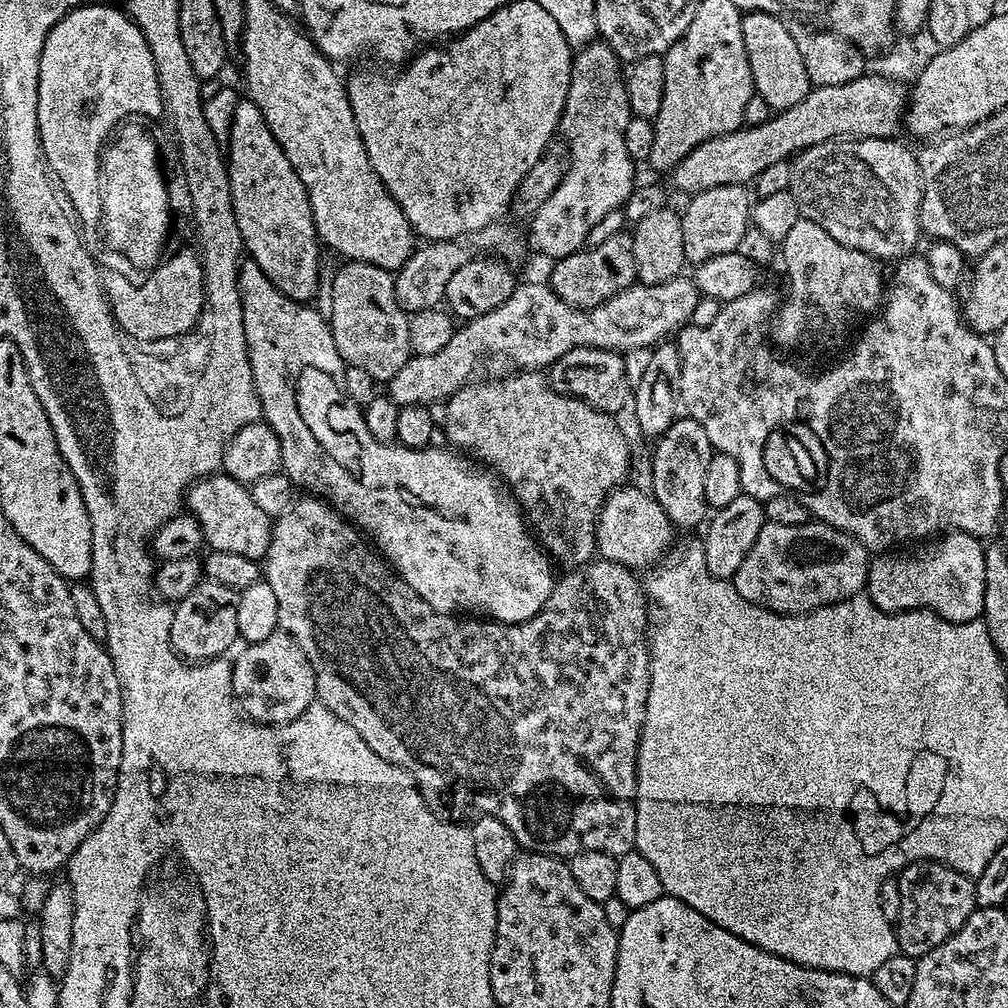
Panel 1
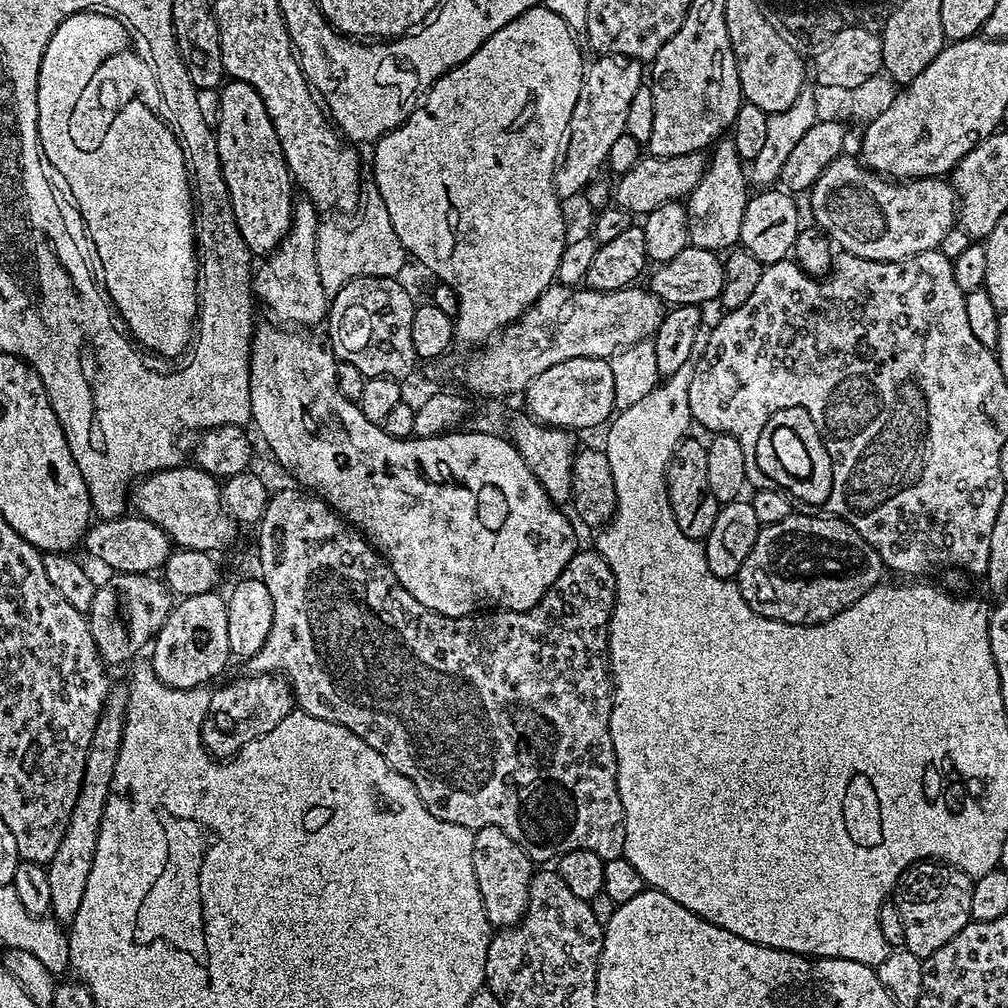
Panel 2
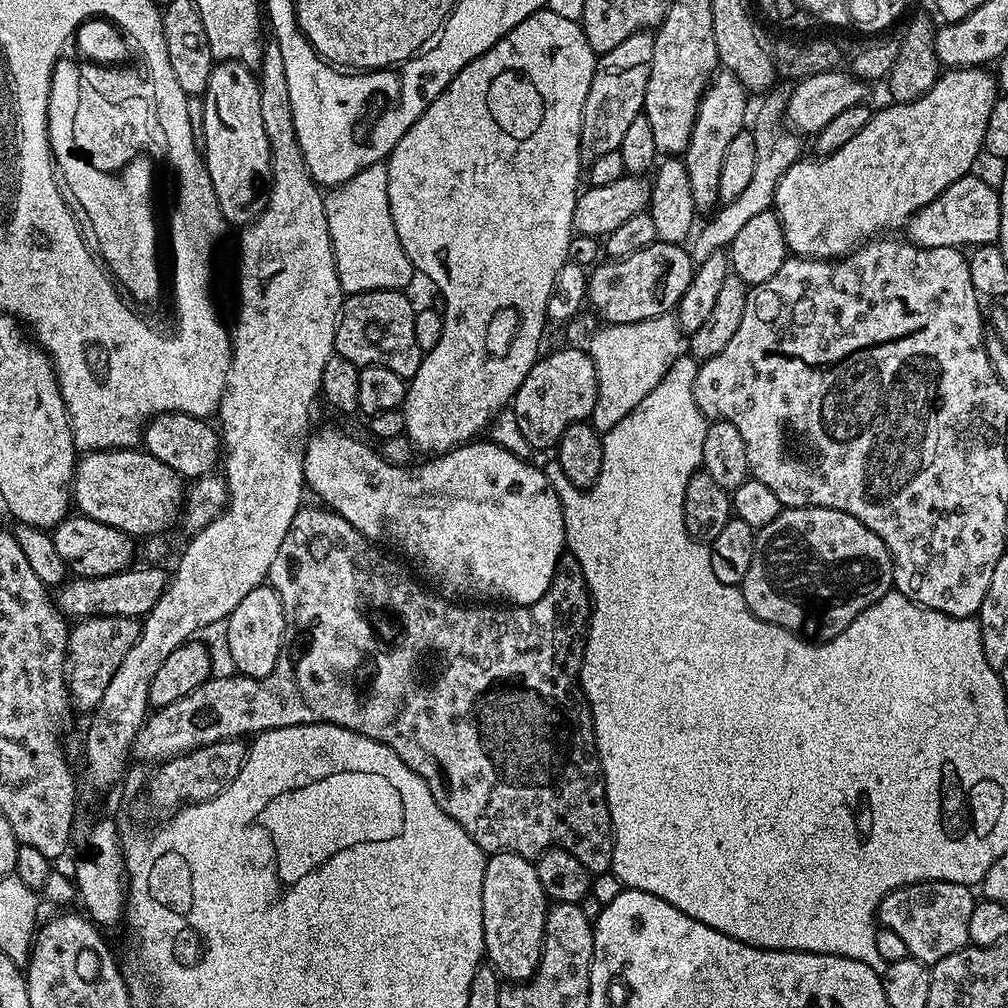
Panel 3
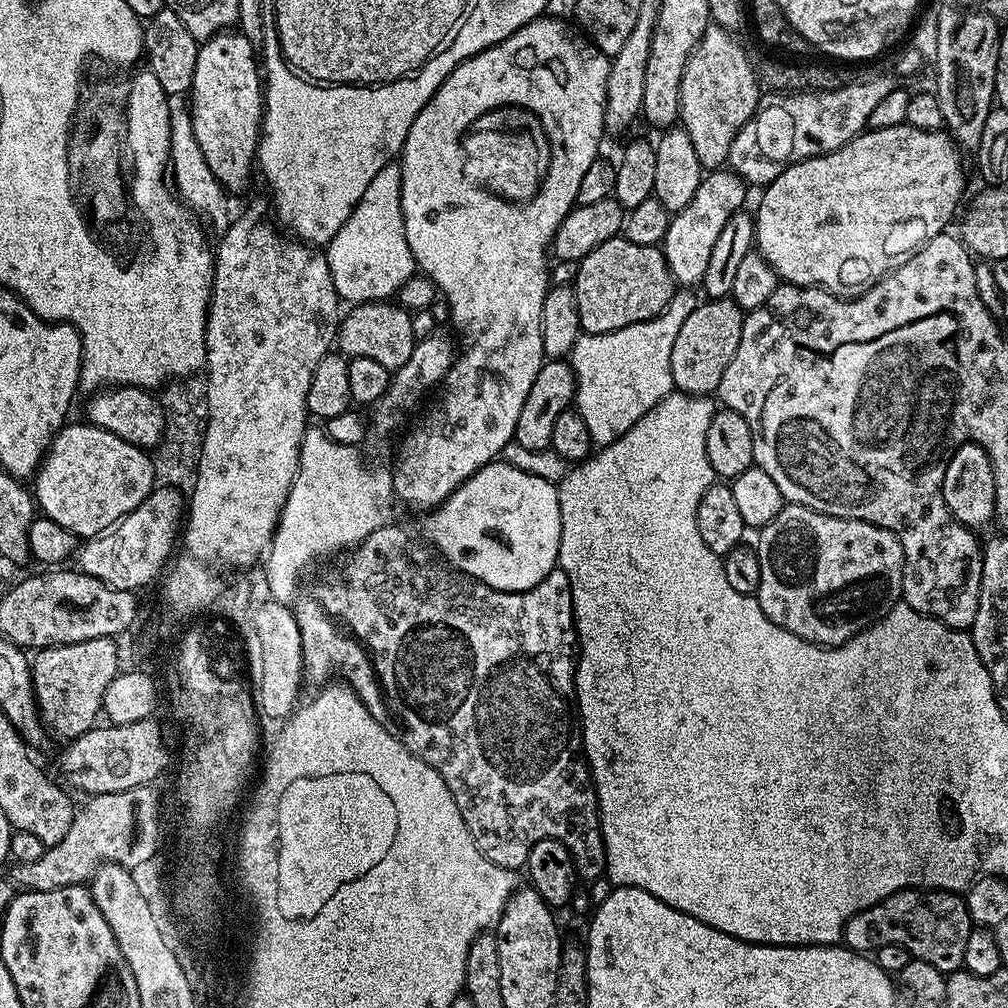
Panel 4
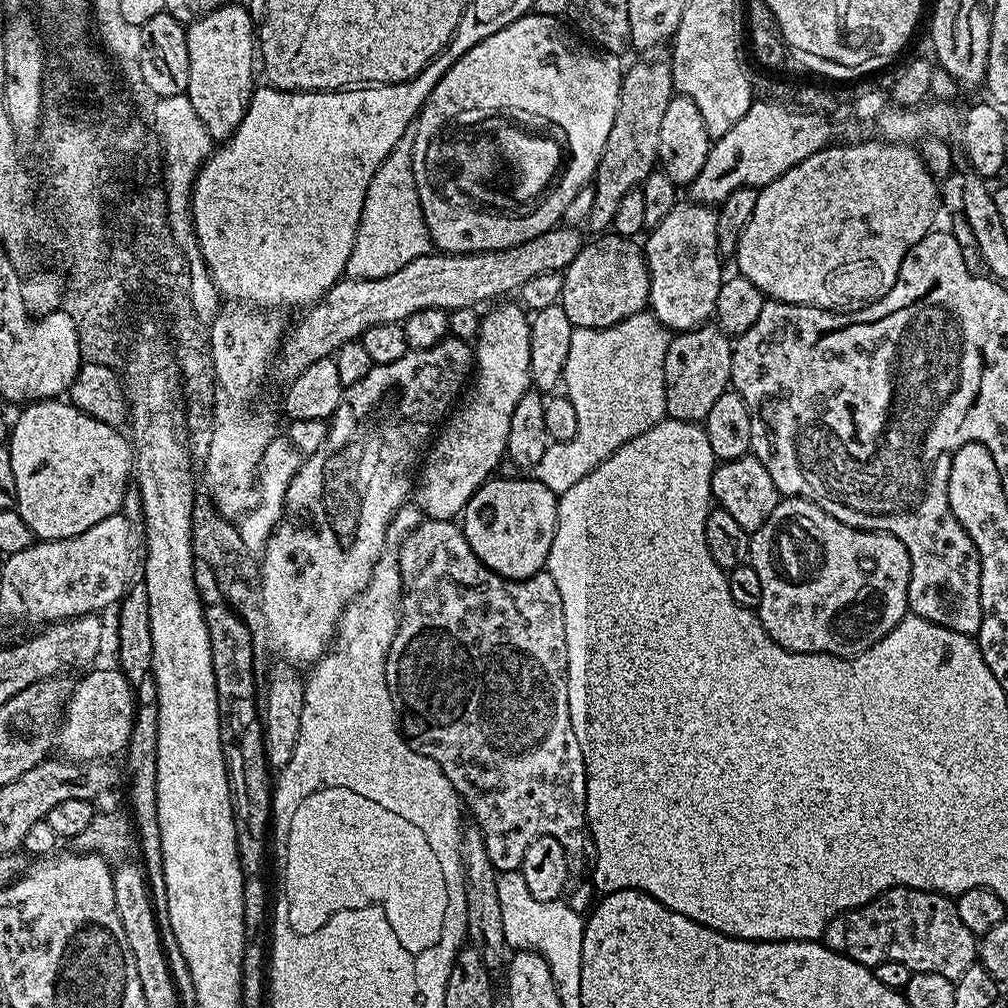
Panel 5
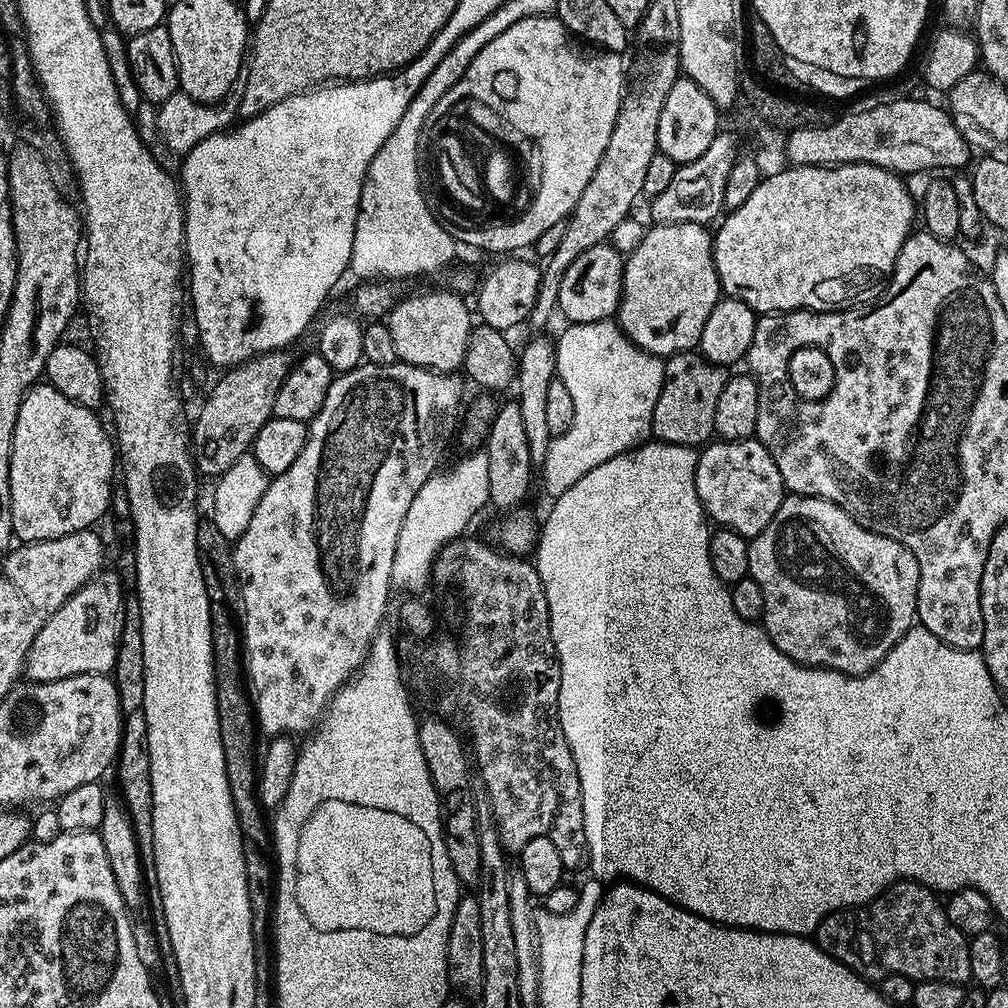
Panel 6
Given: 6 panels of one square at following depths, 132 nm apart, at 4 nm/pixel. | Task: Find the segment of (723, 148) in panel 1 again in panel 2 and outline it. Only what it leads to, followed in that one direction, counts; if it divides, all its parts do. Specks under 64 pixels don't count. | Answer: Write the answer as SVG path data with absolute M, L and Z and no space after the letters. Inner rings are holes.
M691 152L677 156L641 155L637 164L618 176L614 184L614 203L620 208L643 218L663 204L683 201L696 189L704 176L706 156L704 152ZM705 158L705 160L704 160Z

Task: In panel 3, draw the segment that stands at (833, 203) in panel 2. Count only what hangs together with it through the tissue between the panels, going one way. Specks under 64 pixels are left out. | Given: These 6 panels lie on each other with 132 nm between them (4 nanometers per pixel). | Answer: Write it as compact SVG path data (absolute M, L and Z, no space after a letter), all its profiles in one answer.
M969 174L958 178L934 202L922 206L909 218L906 231L911 243L919 244L921 248L958 248L964 244L995 244L1000 239L1000 194L977 174Z

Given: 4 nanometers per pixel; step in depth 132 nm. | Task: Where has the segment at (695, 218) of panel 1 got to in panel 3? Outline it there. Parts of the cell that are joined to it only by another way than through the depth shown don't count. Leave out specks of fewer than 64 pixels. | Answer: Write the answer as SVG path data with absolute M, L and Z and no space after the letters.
M723 70L713 75L708 88L702 94L690 142L682 153L686 174L690 174L690 194L694 194L697 213L704 214L712 203L717 203L718 178L722 178L722 157L725 156L734 134L745 131L744 115L748 116L750 112L748 100L749 93L744 91L738 78Z

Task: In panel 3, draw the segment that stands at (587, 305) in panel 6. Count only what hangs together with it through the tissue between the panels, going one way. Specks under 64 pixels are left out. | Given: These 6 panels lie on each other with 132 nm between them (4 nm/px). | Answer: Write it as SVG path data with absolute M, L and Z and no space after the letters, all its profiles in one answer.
M657 242L638 250L629 256L612 258L595 265L588 273L587 303L608 324L629 324L642 322L646 318L669 315L679 304L682 294L686 294L686 286L690 286L690 278L694 271L689 249L678 244Z

